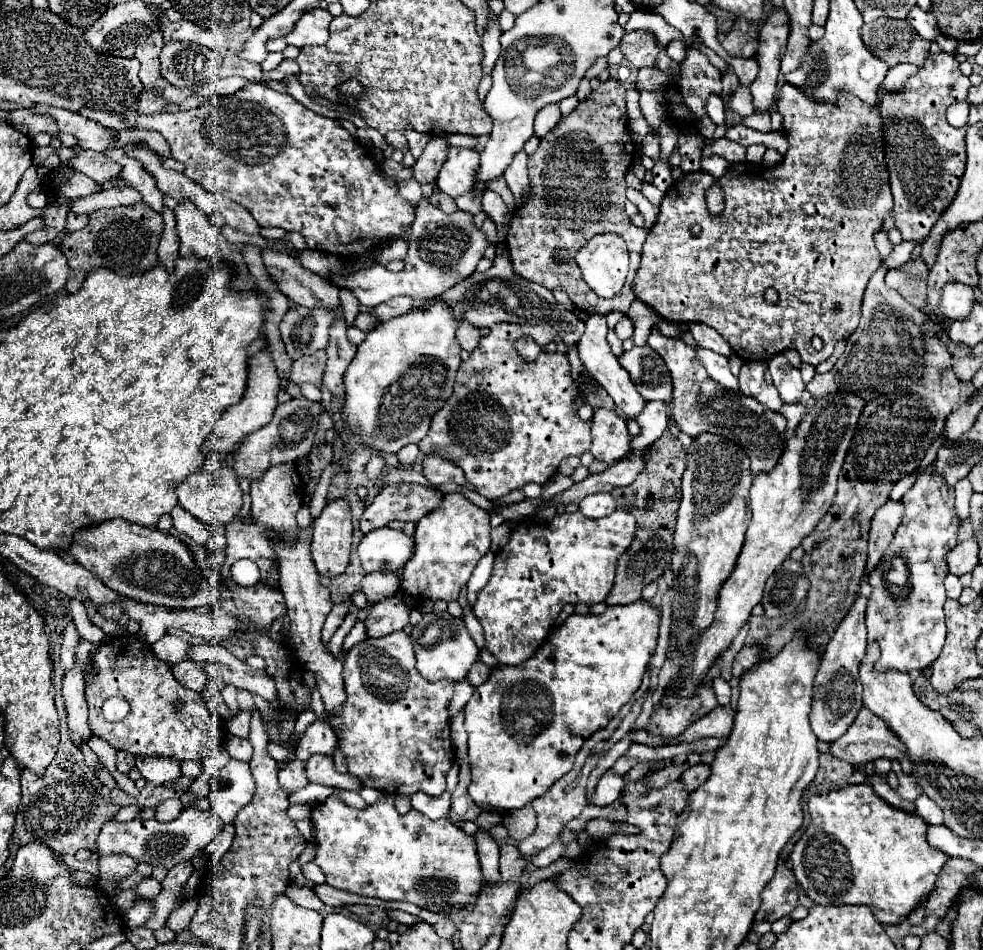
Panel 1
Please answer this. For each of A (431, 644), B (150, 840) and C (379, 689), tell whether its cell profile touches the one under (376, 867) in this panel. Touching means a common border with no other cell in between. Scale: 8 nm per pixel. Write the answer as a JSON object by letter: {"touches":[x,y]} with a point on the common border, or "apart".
{"A":"apart","B":"apart","C":{"touches":[388,793]}}

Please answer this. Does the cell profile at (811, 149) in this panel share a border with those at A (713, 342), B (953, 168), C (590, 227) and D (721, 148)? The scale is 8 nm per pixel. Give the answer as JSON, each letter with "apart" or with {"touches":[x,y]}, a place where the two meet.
{"A":{"touches":[714,329]},"B":{"touches":[885,157]},"C":{"touches":[642,245]},"D":{"touches":[738,163]}}

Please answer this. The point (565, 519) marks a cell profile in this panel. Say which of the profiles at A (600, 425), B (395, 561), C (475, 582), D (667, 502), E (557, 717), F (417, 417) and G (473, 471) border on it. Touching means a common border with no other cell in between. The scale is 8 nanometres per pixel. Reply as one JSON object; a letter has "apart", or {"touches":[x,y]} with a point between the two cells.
{"A":"apart","B":"apart","C":{"touches":[486,582]},"D":{"touches":[626,548]},"E":{"touches":[529,657]},"F":"apart","G":"apart"}

